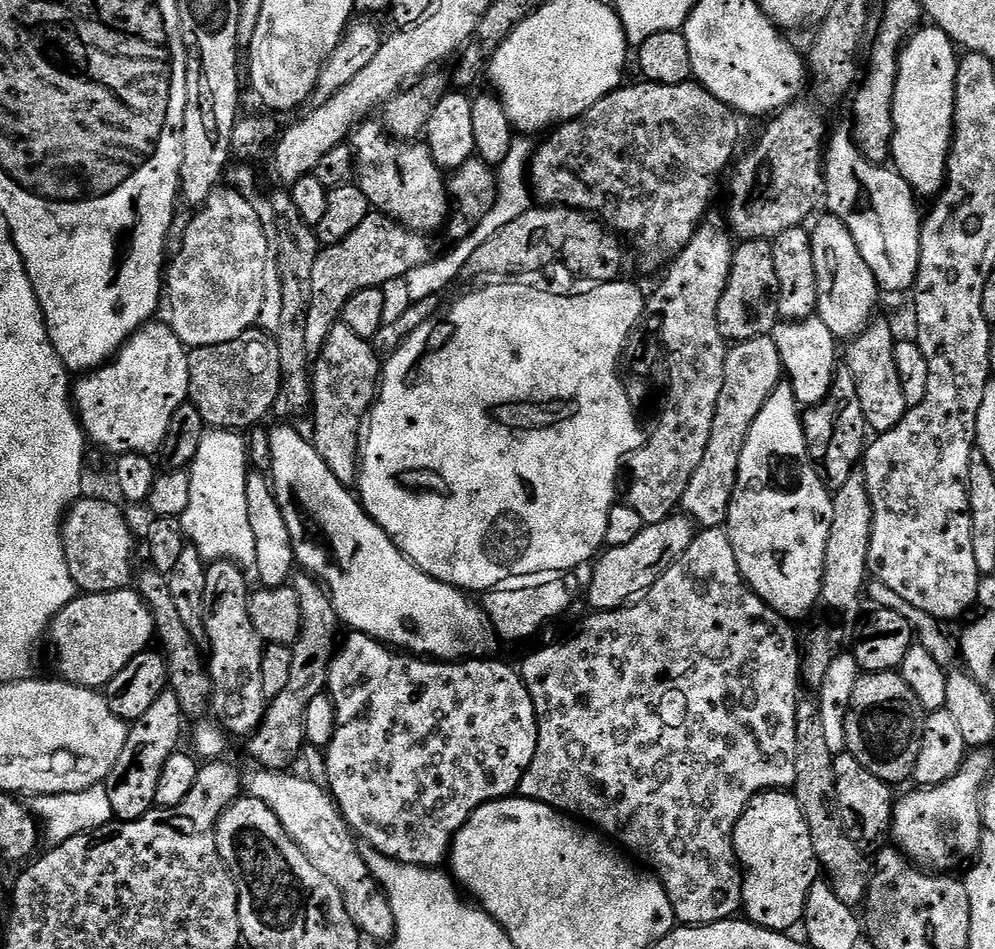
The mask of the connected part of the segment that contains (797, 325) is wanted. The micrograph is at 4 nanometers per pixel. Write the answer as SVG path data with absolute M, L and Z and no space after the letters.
M815 316L810 319L796 321L777 321L771 334L772 341L778 347L779 356L782 358L784 370L794 390L795 398L801 407L809 408L820 404L828 397L835 380L836 361L836 336L830 333L826 324Z

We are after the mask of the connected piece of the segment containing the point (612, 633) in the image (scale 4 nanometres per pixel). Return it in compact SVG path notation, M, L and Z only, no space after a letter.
M724 528L697 531L692 545L670 565L662 578L658 578L658 582L654 582L652 589L635 602L615 608L612 612L593 611L591 615L569 640L561 644L548 644L530 653L524 660L524 684L534 702L540 729L536 753L522 778L519 795L526 800L549 804L561 814L579 818L605 837L617 836L633 852L633 857L641 856L649 864L647 867L664 885L670 906L674 906L674 914L681 925L717 924L733 919L744 902L742 873L732 845L738 818L742 818L748 804L759 792L788 790L796 783L796 715L802 696L802 648L798 640L796 644L796 632L792 629L795 627L748 587L740 575L738 562L734 558L734 546L730 546L730 538Z

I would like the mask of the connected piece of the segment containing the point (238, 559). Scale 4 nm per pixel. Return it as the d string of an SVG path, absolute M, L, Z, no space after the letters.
M213 428L205 431L202 442L198 442L198 454L194 454L188 477L190 478L190 506L186 506L180 517L187 543L198 550L206 562L230 560L248 570L256 563L254 530L250 526L250 514L246 514L246 478L250 471L249 445L239 431Z

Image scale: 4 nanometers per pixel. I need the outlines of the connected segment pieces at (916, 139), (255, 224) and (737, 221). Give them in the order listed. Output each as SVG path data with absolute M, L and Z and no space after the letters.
M917 27L908 37L908 43L900 49L898 82L894 88L894 132L890 160L917 197L935 198L940 195L944 179L948 177L960 61L957 45L941 28L924 27Z
M217 186L210 194L210 198L206 198L206 202L199 205L194 211L193 221L187 227L186 238L182 238L182 250L178 250L170 260L166 268L166 308L172 311L170 323L174 334L178 334L178 338L189 349L200 347L218 346L219 343L233 342L242 333L248 329L257 327L260 311L262 310L262 286L266 282L266 258L270 255L270 236L264 233L266 228L265 221L260 219L258 210L254 210L252 200L243 196L235 187Z
M804 103L789 104L775 113L760 141L731 169L726 224L733 237L741 241L771 242L782 230L811 221L812 211L825 203L824 150L830 128L824 125L824 112L818 105Z

